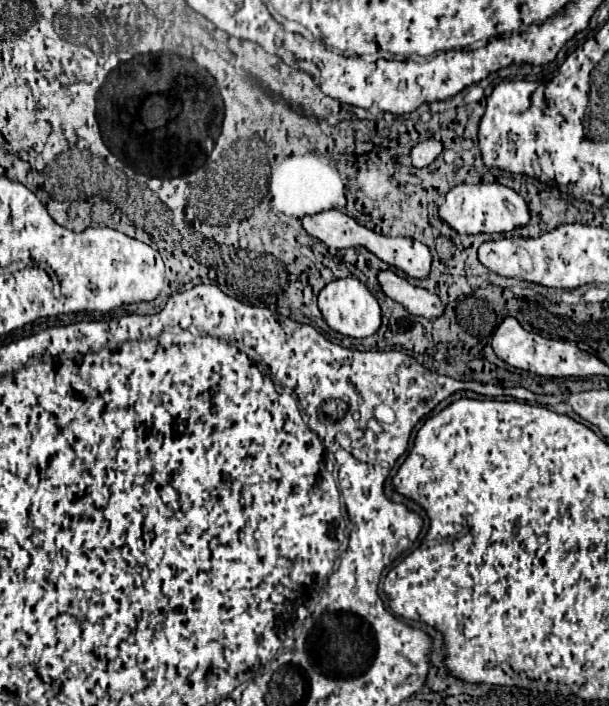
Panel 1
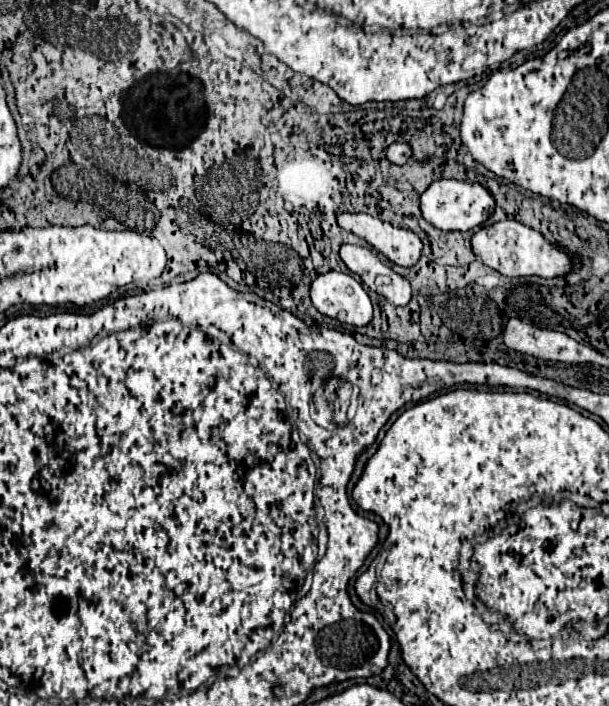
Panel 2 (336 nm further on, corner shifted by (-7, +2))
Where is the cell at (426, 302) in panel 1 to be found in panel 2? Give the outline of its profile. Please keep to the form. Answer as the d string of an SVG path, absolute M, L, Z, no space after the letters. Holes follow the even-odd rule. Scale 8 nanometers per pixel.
M345 244L339 250L341 260L347 264L347 268L357 274L363 284L369 286L369 290L381 294L395 306L407 306L413 290L409 280L405 280L401 274L393 272L389 266L385 266L379 256L363 246L351 246Z

